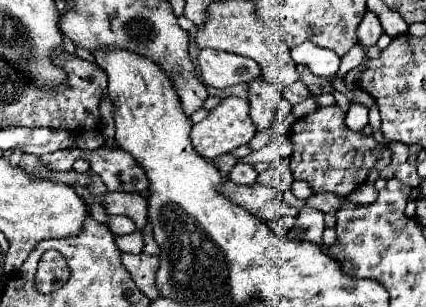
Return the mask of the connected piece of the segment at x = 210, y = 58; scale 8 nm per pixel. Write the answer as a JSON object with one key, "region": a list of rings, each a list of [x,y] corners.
{"region":[[[210,48],[200,50],[198,68],[204,84],[218,90],[224,90],[240,82],[250,82],[260,76],[260,68],[254,60]]]}

